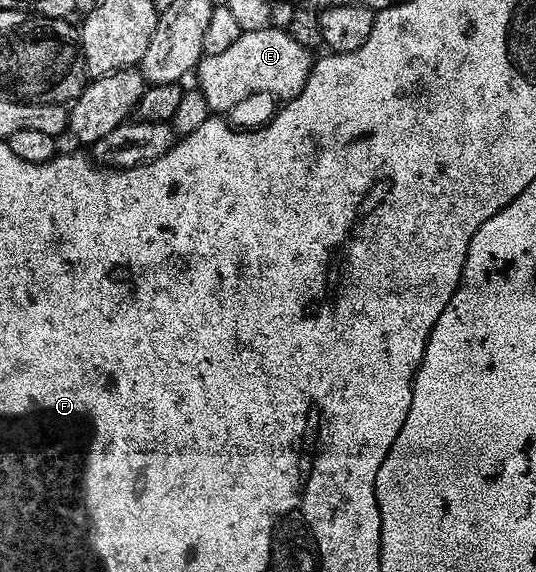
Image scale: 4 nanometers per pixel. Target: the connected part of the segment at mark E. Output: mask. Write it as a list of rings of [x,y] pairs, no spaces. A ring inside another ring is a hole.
[[[286,28],[262,29],[244,33],[237,43],[233,43],[233,47],[229,47],[229,51],[221,55],[204,56],[197,70],[197,89],[203,93],[210,112],[215,115],[227,115],[223,113],[262,93],[280,97],[280,102],[286,103],[305,91],[305,83],[309,83],[311,78],[312,64],[312,50],[301,47],[301,43],[297,43]]]

